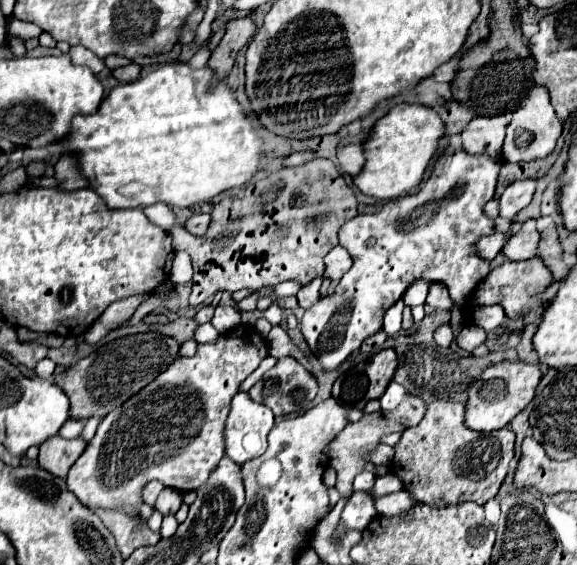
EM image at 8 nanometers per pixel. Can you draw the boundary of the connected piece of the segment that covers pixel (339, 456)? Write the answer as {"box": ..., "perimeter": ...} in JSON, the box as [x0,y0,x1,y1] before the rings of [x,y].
{"box":[327,395,427,497],"perimeter":[[[405,395],[403,401],[399,403],[397,409],[393,411],[377,411],[377,413],[365,413],[357,423],[349,423],[329,445],[327,445],[327,457],[329,457],[329,463],[331,467],[337,471],[337,491],[341,493],[341,497],[351,497],[353,489],[353,479],[357,473],[363,471],[365,467],[365,451],[371,451],[373,447],[379,445],[379,439],[381,435],[387,435],[387,433],[395,433],[395,431],[405,431],[409,427],[415,427],[423,415],[427,411],[427,403],[423,401],[423,397],[419,395]]]}

